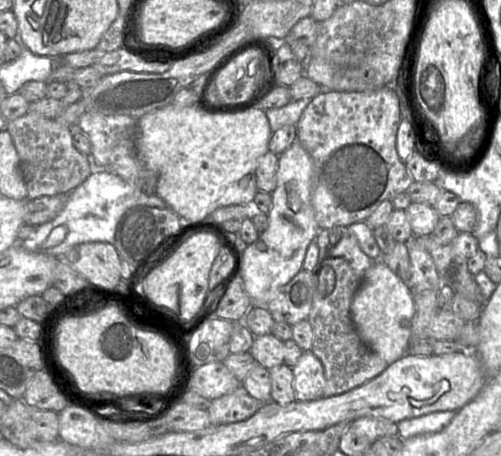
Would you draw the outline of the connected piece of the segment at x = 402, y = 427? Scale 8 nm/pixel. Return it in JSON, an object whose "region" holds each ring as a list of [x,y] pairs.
{"region":[[[437,411],[397,423],[398,436],[403,440],[443,430],[454,418],[456,411]]]}

